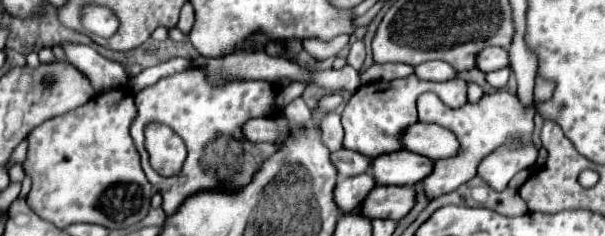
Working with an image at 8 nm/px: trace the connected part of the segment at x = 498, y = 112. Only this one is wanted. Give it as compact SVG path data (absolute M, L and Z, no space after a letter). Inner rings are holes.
M536 78L536 86L534 86L534 100L532 104L526 108L520 98L516 94L510 92L496 92L496 94L486 94L478 104L466 104L460 108L448 108L434 92L424 92L418 98L418 119L424 123L442 124L448 126L448 130L452 130L458 140L460 140L460 152L454 158L446 158L446 160L438 160L434 162L434 172L424 178L424 188L428 198L438 198L442 194L454 192L460 184L468 182L470 178L476 176L476 168L482 162L484 156L488 156L490 152L494 152L498 146L502 146L502 142L510 142L512 138L520 138L522 142L530 142L532 136L532 128L534 128L534 114L536 114L536 106L540 102L546 102L552 98L554 92L554 82L544 80L544 78Z

